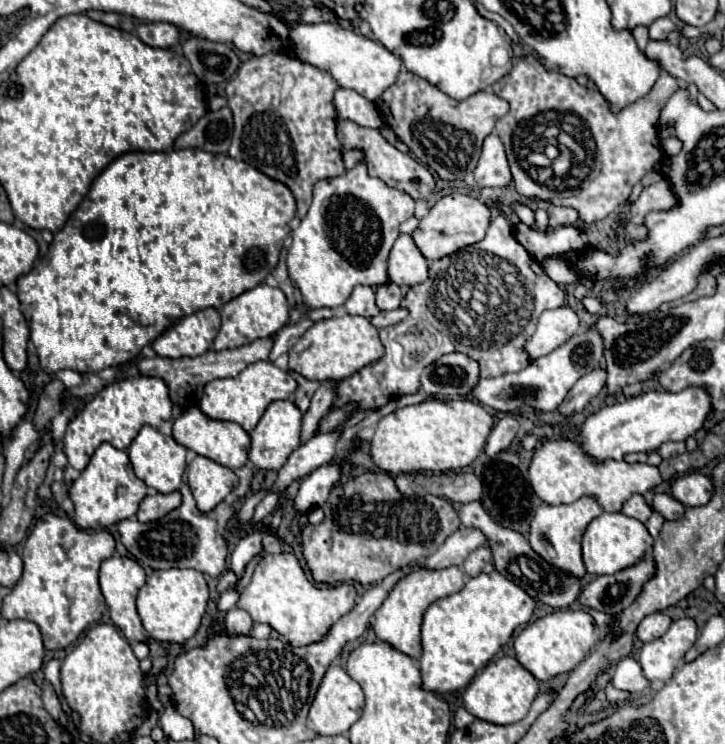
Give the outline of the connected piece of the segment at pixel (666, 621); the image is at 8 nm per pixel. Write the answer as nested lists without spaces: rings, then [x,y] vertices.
[[[654,612],[650,616],[646,616],[638,628],[636,628],[636,638],[640,642],[652,642],[656,638],[660,638],[662,634],[666,634],[666,630],[670,628],[672,624],[672,618],[662,614],[662,612]]]

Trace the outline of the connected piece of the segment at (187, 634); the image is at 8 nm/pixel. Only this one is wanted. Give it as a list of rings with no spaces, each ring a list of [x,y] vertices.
[[[190,568],[154,570],[136,596],[136,608],[146,634],[160,642],[178,642],[178,644],[184,644],[196,634],[202,614],[206,610],[206,602],[208,602],[208,584],[202,572]]]

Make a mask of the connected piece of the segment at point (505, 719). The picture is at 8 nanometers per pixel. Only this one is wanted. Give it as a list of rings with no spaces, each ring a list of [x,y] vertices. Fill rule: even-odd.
[[[504,656],[490,662],[474,676],[474,680],[464,690],[462,700],[464,708],[480,720],[494,724],[514,724],[528,714],[536,694],[538,694],[538,680],[516,658]]]

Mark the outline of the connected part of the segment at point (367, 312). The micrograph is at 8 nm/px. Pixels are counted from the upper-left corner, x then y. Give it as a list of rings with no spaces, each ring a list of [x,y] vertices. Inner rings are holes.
[[[356,286],[350,294],[350,298],[346,300],[344,308],[348,314],[358,314],[364,318],[372,318],[380,312],[374,302],[374,288],[370,288],[370,286]]]

